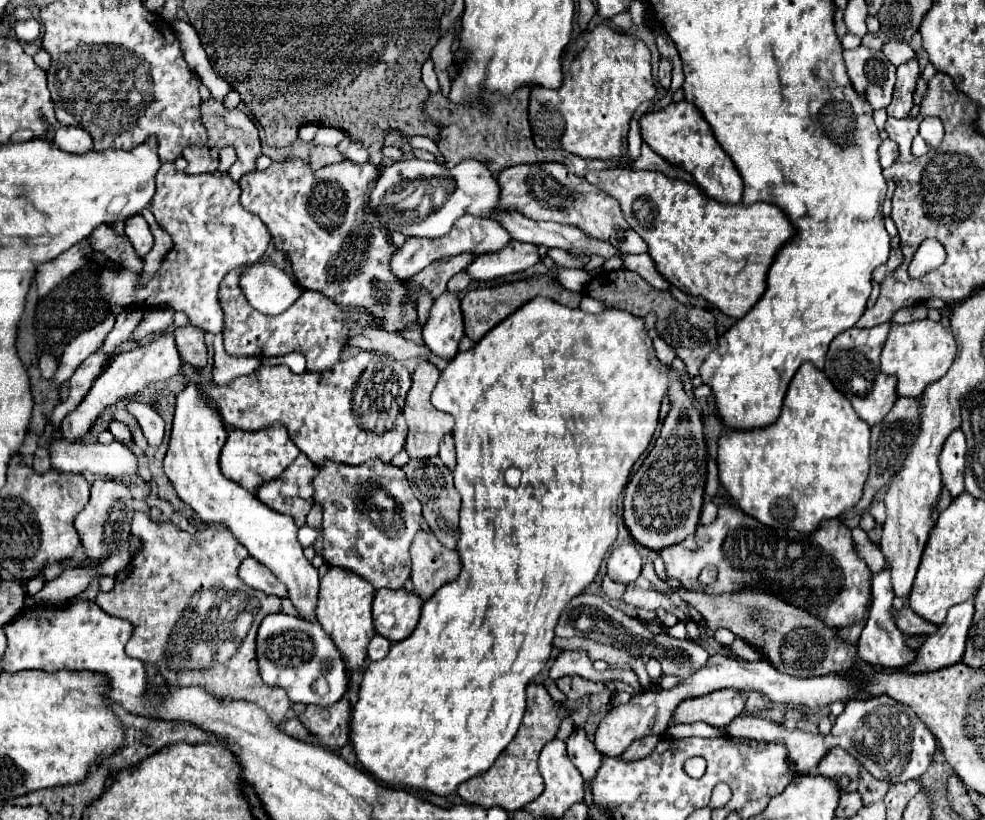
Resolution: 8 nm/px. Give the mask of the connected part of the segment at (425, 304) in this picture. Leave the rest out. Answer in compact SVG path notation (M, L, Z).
M420 294L420 302L416 302L418 306L418 326L424 326L428 320L428 312L432 308L432 298L428 298L428 294Z

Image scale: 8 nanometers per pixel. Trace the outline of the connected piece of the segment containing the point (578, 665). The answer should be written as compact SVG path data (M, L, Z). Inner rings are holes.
M568 650L568 652L562 652L554 666L550 668L550 678L552 680L558 680L560 676L582 676L582 678L588 678L588 680L594 680L594 682L608 682L625 681L628 684L632 684L632 688L636 692L638 690L638 680L636 680L636 674L632 670L619 670L610 667L605 672L599 672L592 668L592 660L588 658L588 652L586 650Z

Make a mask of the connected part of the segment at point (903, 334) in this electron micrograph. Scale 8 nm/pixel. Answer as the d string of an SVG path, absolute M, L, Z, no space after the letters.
M914 320L908 324L894 324L882 348L882 370L898 378L898 394L918 398L928 384L942 378L956 358L956 340L948 326L932 320Z

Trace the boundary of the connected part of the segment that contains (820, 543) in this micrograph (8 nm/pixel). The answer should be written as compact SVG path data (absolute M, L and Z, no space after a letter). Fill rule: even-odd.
M722 504L712 524L698 526L696 544L696 552L690 552L680 544L660 552L666 574L678 578L688 590L726 594L740 590L742 586L756 586L808 610L812 616L820 616L834 628L844 628L864 616L864 606L870 598L868 580L872 578L872 572L856 554L850 530L836 518L820 522L812 534L800 534L794 530L772 530L744 514L740 508ZM706 564L714 564L718 576L714 584L702 586L698 576Z

